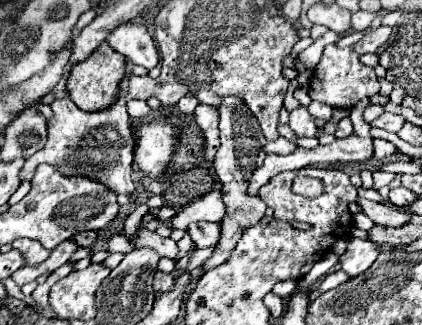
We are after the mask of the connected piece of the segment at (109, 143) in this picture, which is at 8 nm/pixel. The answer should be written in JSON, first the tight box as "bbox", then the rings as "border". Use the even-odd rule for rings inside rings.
{"bbox":[20,62,134,194],"border":[[[128,62],[126,76],[120,82],[118,96],[112,106],[98,110],[98,112],[82,112],[72,100],[54,100],[52,110],[54,116],[48,120],[48,142],[46,146],[30,156],[20,172],[22,180],[30,180],[40,164],[52,164],[56,170],[64,172],[66,176],[90,176],[104,182],[108,188],[116,190],[118,194],[132,194],[132,152],[134,152],[134,136],[130,128],[130,116],[126,112],[126,94],[128,94],[128,80],[132,76],[132,66]]]}

